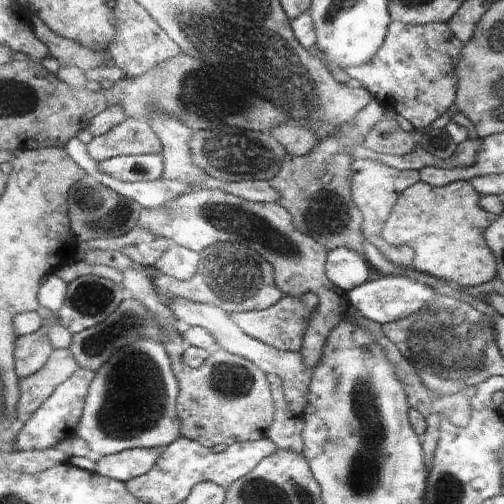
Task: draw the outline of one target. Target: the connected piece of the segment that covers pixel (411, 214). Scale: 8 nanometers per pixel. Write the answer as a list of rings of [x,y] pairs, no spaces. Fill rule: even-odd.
[[[467,181],[432,187],[416,182],[406,188],[381,229],[381,238],[394,246],[410,246],[416,254],[414,268],[460,286],[478,286],[496,276],[494,256],[482,240],[482,228],[494,218],[478,206],[478,196]]]

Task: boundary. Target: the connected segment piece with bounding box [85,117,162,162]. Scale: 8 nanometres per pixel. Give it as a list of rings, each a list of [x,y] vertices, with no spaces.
[[[131,117],[104,135],[93,137],[85,146],[90,158],[96,162],[119,155],[154,155],[162,152],[161,143],[147,126],[147,120]]]

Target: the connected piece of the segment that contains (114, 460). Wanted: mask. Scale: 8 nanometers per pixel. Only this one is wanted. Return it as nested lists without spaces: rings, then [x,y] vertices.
[[[160,448],[127,449],[114,455],[100,456],[95,463],[95,473],[126,483],[151,470],[158,458]]]

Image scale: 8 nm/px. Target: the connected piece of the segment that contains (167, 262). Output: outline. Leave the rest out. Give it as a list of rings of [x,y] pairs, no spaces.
[[[170,242],[160,258],[154,262],[153,268],[160,274],[169,275],[178,281],[186,281],[198,268],[198,254]]]

